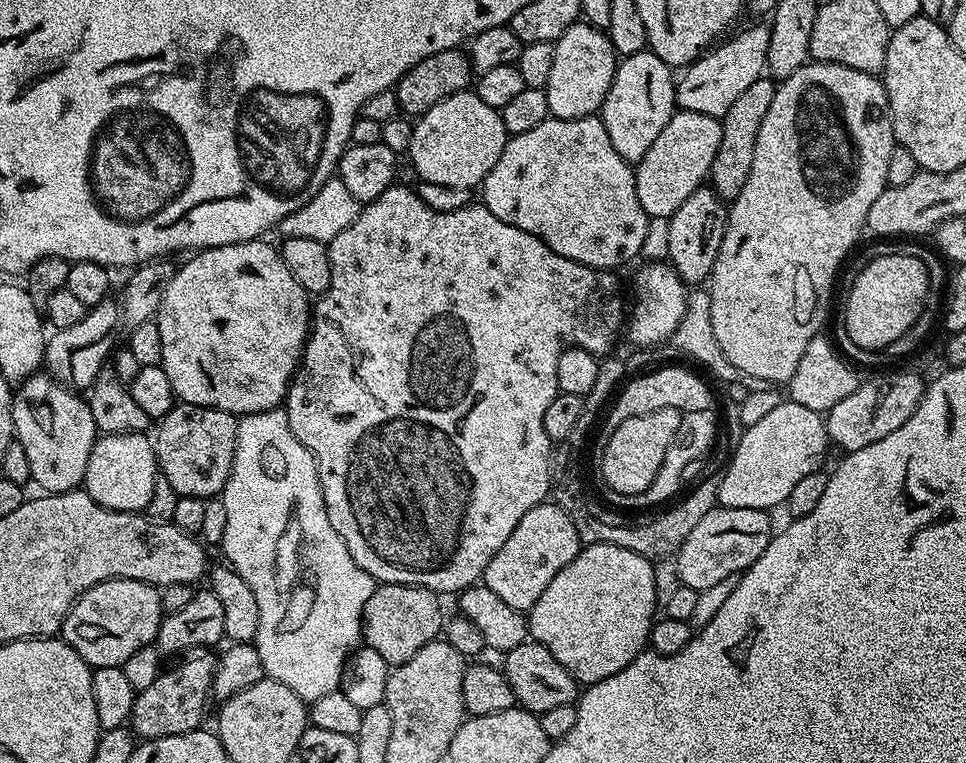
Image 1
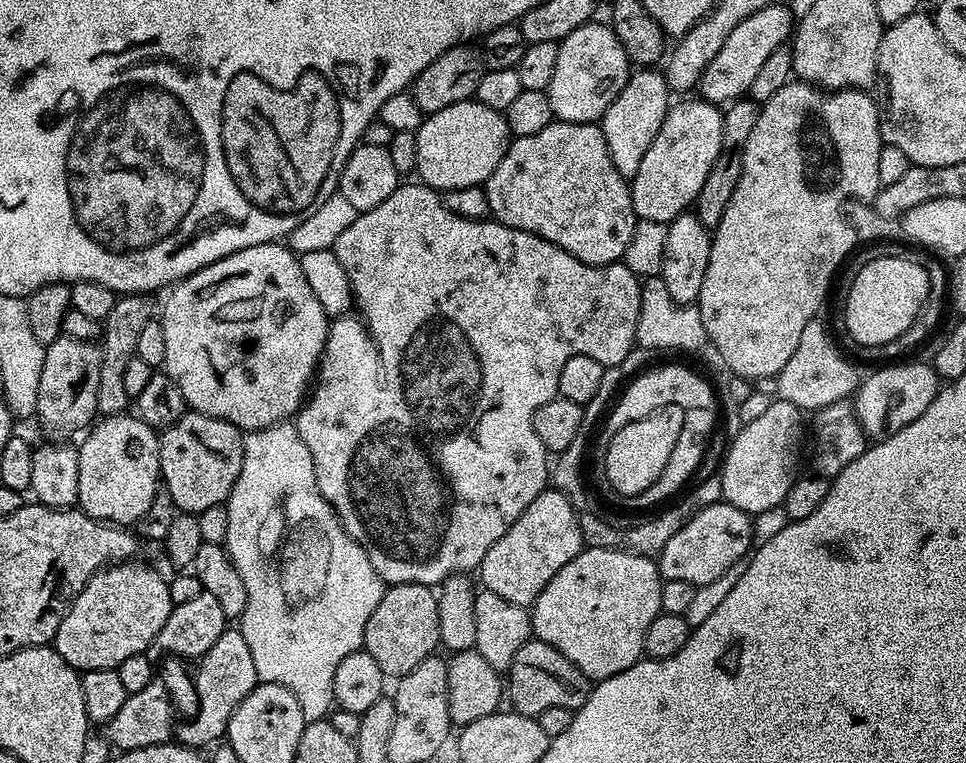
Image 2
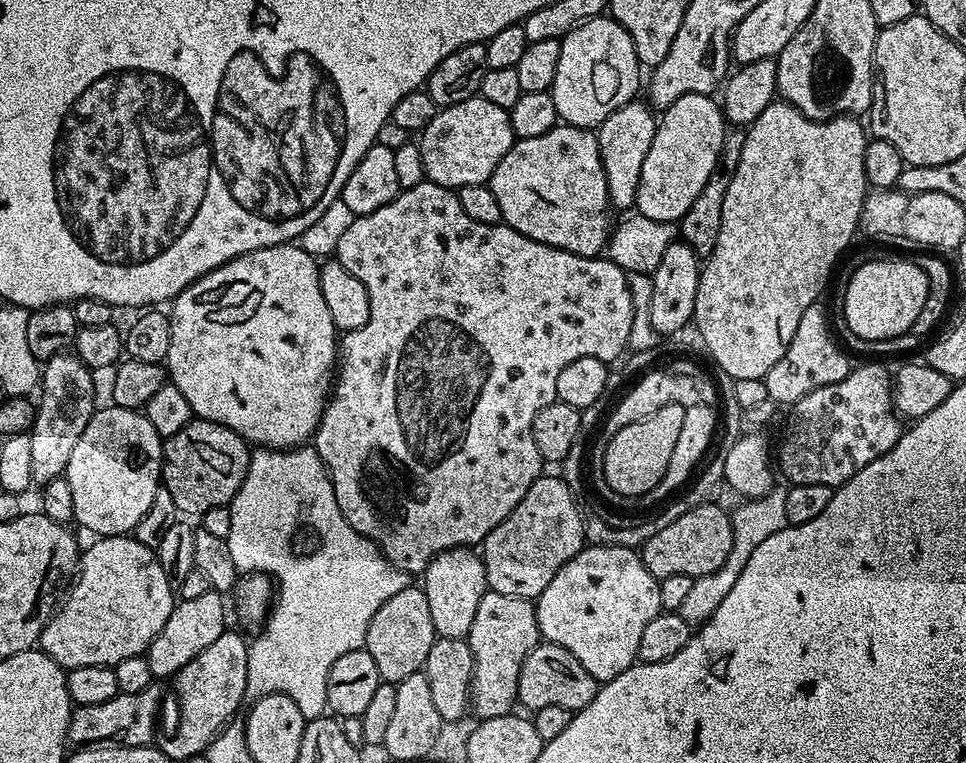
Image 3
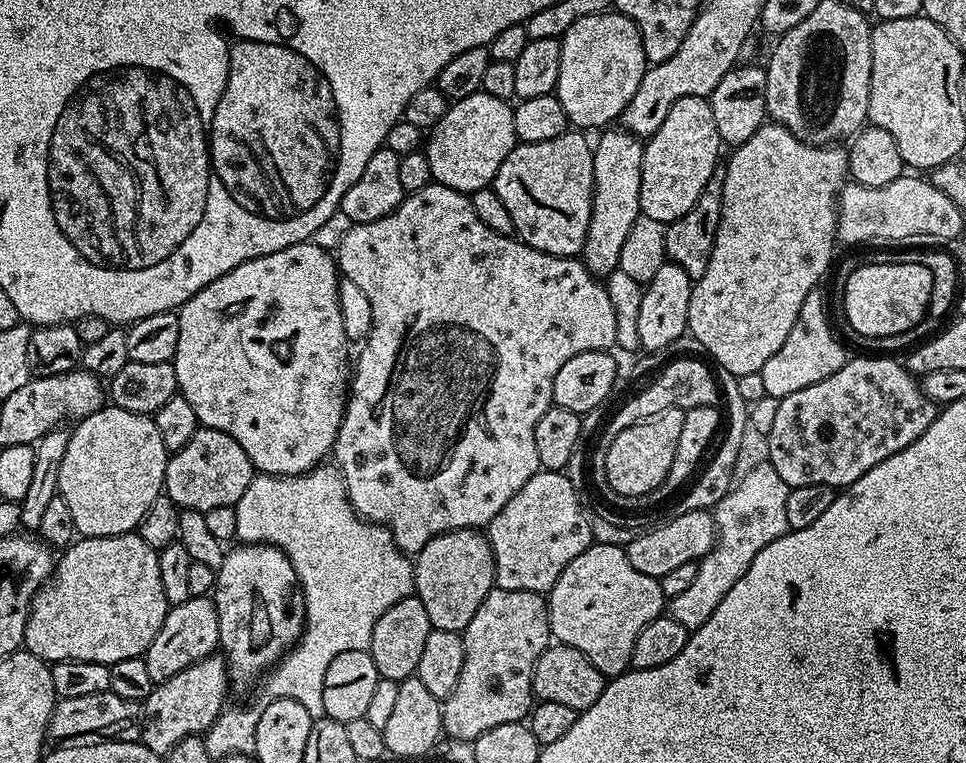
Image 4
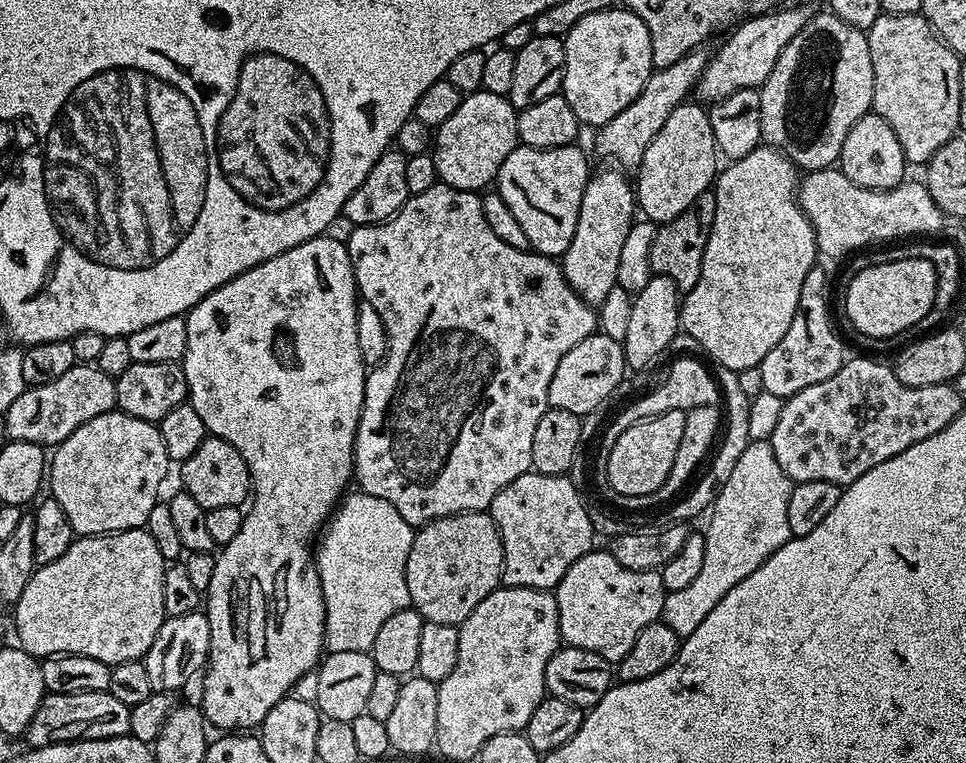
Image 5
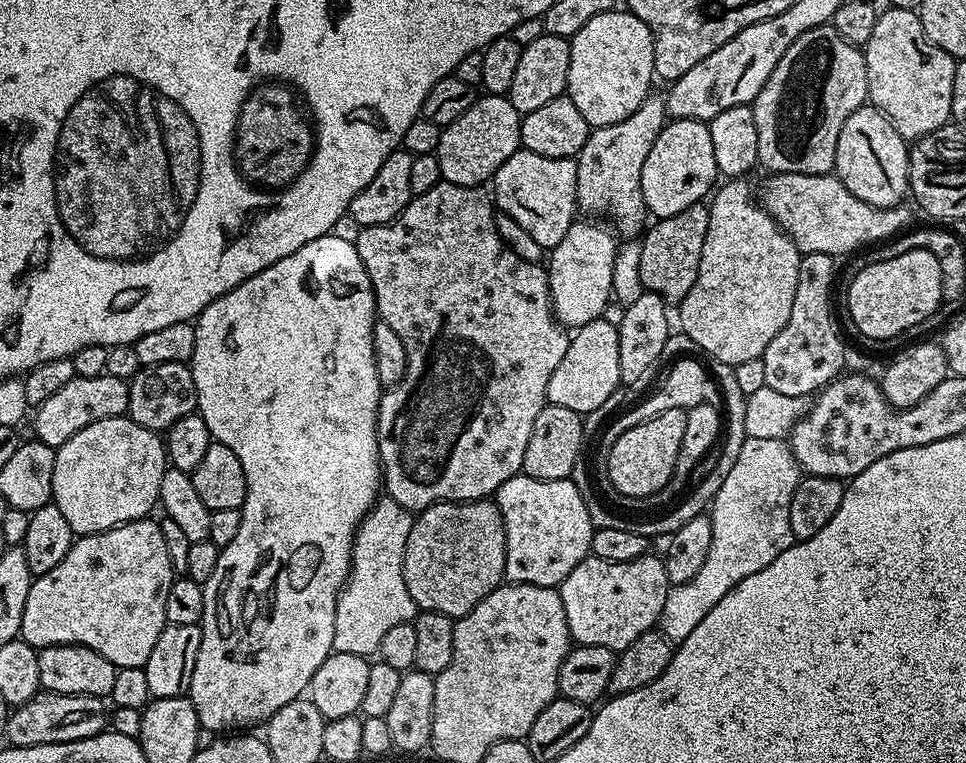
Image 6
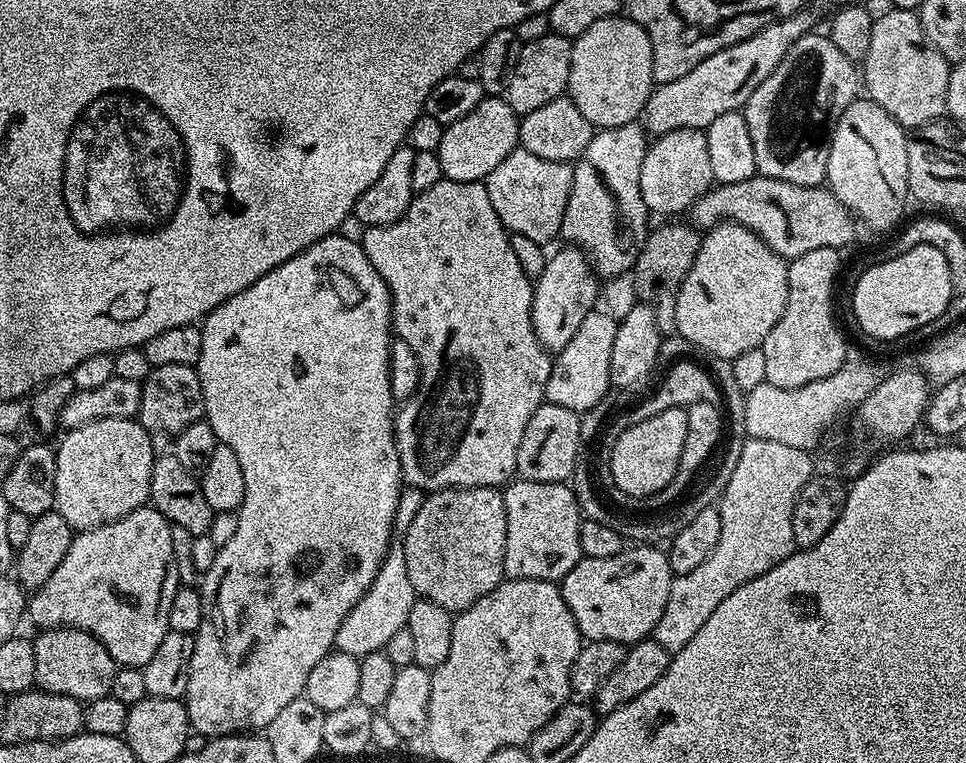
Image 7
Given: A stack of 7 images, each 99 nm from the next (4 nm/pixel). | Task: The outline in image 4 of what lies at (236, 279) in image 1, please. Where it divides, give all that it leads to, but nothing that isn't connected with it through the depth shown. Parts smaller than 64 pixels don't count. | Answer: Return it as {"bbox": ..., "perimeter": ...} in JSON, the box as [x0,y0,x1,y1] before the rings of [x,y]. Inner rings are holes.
{"bbox":[176,242,350,476],"perimeter":[[[305,242],[286,246],[286,250],[278,250],[274,254],[266,254],[262,258],[254,258],[242,262],[242,266],[234,266],[222,278],[210,282],[194,298],[190,298],[178,310],[178,350],[176,351],[176,377],[178,378],[179,395],[190,402],[194,414],[198,414],[201,425],[205,428],[222,430],[222,434],[230,434],[242,450],[246,450],[246,458],[250,458],[253,469],[257,473],[269,476],[300,476],[310,472],[325,459],[324,456],[336,446],[336,435],[344,417],[344,406],[350,391],[350,341],[346,330],[342,330],[342,310],[338,306],[338,286],[342,279],[338,271],[337,261],[333,253],[317,244]]]}

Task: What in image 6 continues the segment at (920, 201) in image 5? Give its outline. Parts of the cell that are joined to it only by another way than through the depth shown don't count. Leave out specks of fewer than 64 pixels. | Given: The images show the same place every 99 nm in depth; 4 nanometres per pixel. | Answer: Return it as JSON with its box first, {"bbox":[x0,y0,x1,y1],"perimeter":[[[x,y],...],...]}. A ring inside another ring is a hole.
{"bbox":[762,172,907,257],"perimeter":[[[778,172],[767,177],[762,203],[780,229],[796,243],[800,253],[830,254],[847,257],[857,250],[887,242],[905,227],[907,207],[879,208],[854,198],[835,174],[790,174]]]}

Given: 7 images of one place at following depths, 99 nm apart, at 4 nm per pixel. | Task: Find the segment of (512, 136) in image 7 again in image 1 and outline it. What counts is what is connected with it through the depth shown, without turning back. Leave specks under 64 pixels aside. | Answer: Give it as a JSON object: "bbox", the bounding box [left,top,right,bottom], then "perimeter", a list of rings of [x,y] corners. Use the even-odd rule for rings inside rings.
{"bbox":[407,90,508,189],"perimeter":[[[469,90],[438,102],[438,106],[426,110],[426,114],[415,121],[407,155],[412,156],[421,181],[475,189],[483,185],[490,170],[494,170],[494,162],[502,158],[508,137],[499,111],[486,106],[475,91]]]}

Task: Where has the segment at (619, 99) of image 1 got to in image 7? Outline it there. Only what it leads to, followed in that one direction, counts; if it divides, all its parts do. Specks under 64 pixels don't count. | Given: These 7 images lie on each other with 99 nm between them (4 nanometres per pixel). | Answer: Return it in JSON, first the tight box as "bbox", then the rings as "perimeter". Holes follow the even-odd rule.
{"bbox":[532,246,601,354],"perimeter":[[[560,246],[556,253],[551,253],[542,274],[535,277],[532,289],[532,325],[541,346],[552,354],[562,351],[566,342],[574,338],[586,314],[597,307],[601,292],[601,281],[581,248]]]}

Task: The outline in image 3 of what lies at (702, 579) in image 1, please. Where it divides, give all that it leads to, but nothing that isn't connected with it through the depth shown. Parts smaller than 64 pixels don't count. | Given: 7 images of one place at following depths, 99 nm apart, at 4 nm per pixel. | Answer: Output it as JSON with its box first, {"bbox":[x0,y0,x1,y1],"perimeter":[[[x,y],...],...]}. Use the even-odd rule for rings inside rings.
{"bbox":[640,502,734,581],"perimeter":[[[713,502],[686,510],[686,514],[674,518],[670,526],[662,526],[654,538],[640,545],[640,561],[646,570],[650,570],[653,578],[662,581],[671,578],[673,574],[686,574],[693,578],[705,576],[714,574],[714,570],[726,562],[726,554],[730,554],[730,546],[734,542],[732,518],[718,505]]]}

